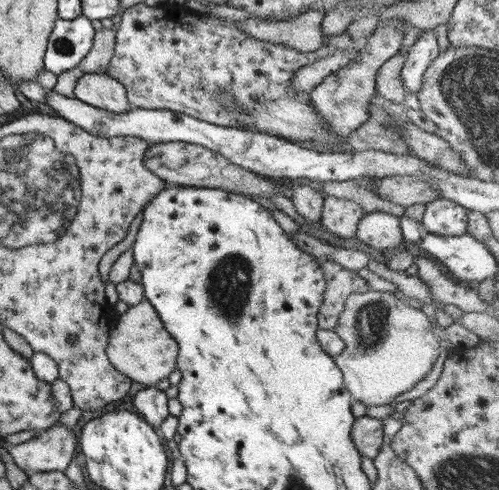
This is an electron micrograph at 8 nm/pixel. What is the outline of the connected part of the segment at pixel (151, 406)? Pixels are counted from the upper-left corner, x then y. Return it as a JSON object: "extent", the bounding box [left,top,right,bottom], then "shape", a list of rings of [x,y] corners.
{"extent":[132,386,169,429],"shape":[[[149,386],[137,392],[132,399],[137,414],[155,429],[159,429],[165,418],[169,417],[168,398],[165,391]]]}

